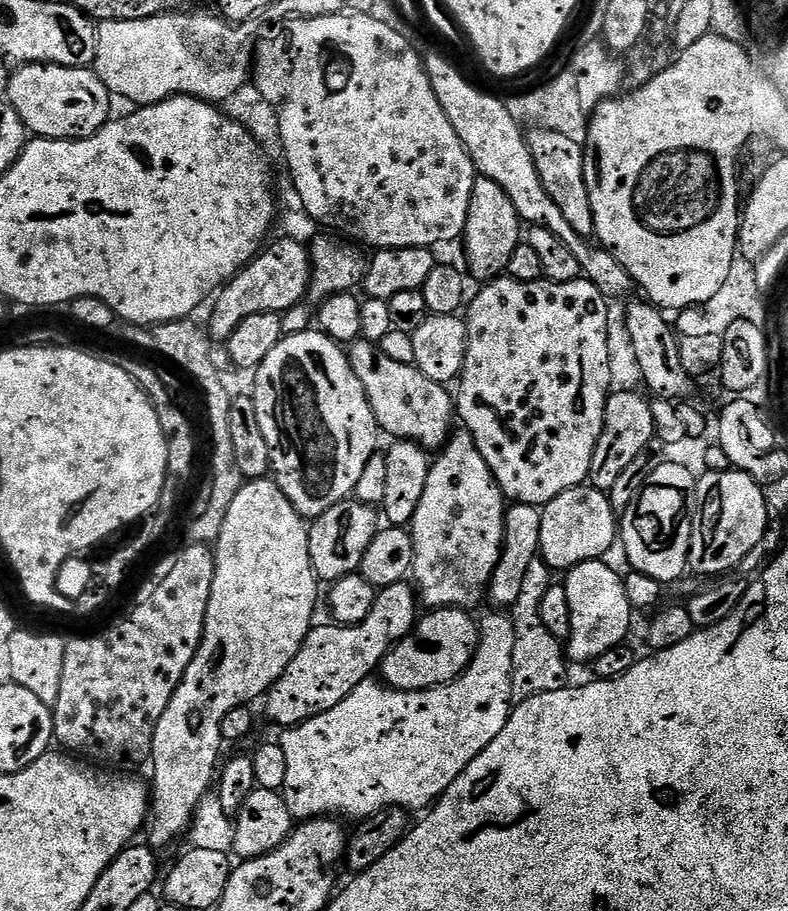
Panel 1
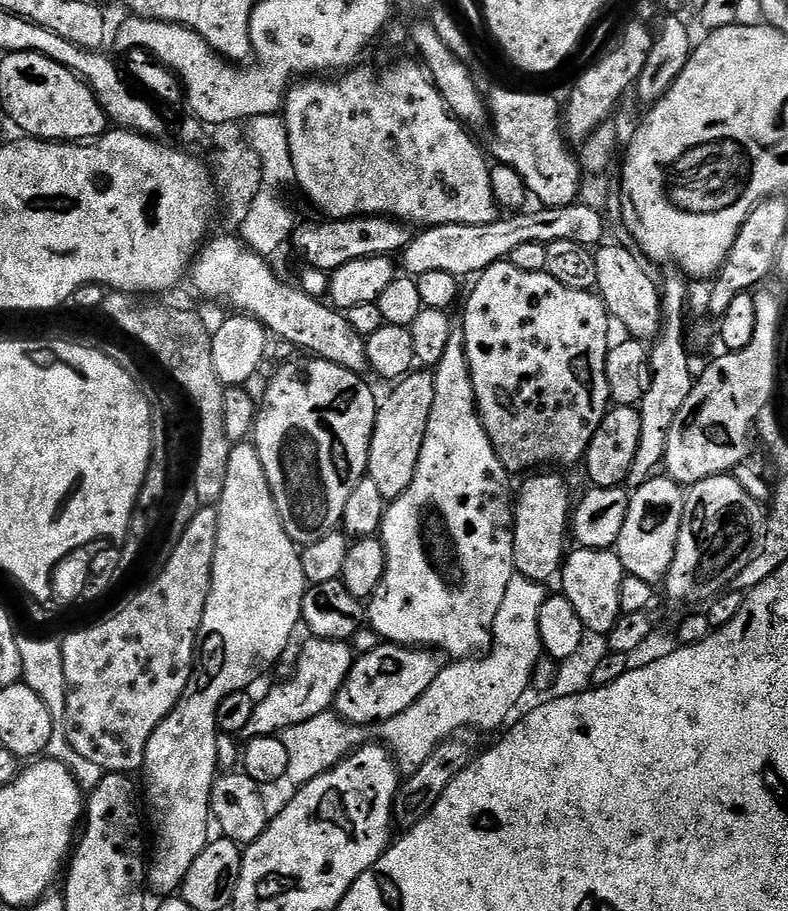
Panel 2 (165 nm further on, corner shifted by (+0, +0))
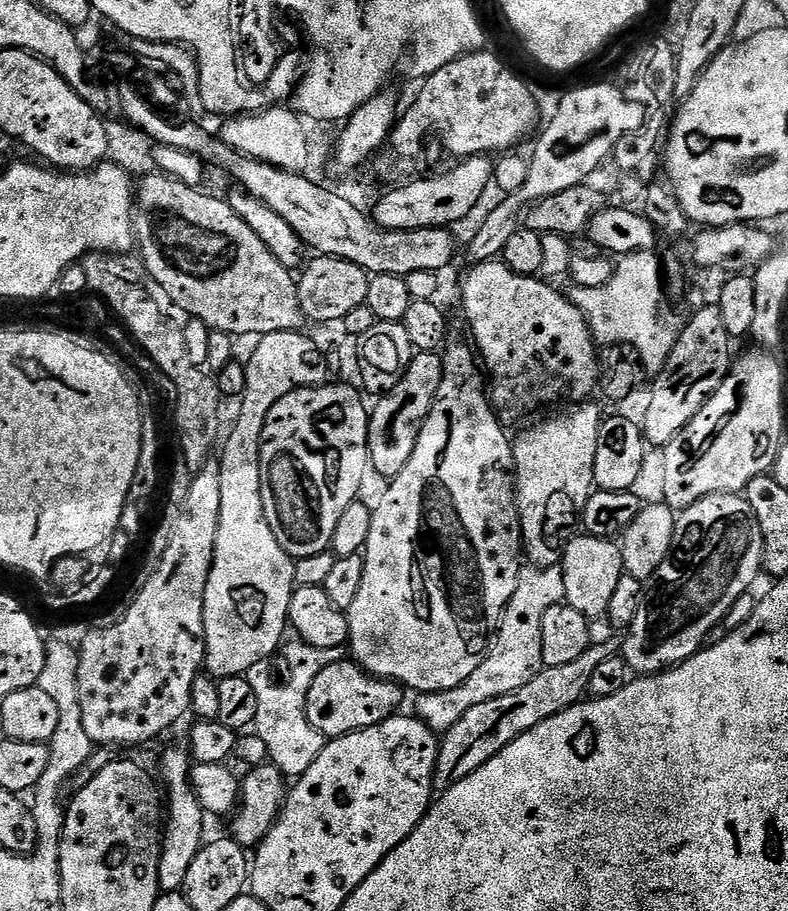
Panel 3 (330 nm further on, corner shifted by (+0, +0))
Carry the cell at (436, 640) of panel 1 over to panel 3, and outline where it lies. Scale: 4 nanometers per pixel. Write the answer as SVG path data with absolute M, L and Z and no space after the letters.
M345 658L326 666L316 678L304 700L310 726L325 738L345 736L397 715L401 689L395 683L373 678L355 660Z

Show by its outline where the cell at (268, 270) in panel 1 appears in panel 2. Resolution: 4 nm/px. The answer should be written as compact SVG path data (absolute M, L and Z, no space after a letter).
M356 216L353 220L328 220L324 224L308 224L305 228L297 227L291 235L290 244L296 247L296 252L305 260L308 268L316 268L320 272L331 274L337 272L346 262L354 262L371 256L391 257L392 252L403 253L412 243L413 233L409 225L392 219L391 216Z

